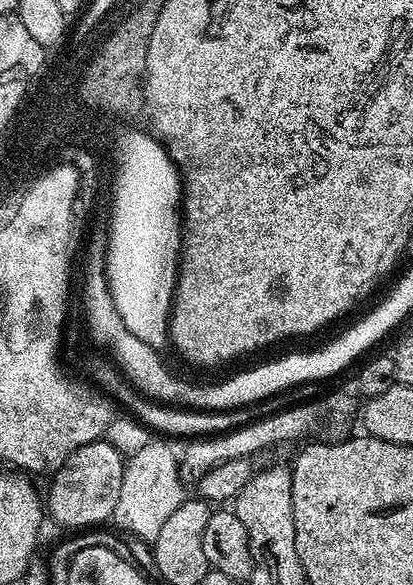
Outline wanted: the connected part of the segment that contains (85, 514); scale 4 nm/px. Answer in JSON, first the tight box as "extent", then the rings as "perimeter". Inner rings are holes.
{"extent":[47,440,126,528],"perimeter":[[[98,440],[91,444],[83,444],[59,469],[51,475],[53,482],[47,494],[47,514],[61,526],[81,526],[77,528],[97,528],[100,522],[108,523],[115,512],[115,503],[119,501],[119,488],[123,484],[123,472],[126,459],[109,443],[108,440]]]}

